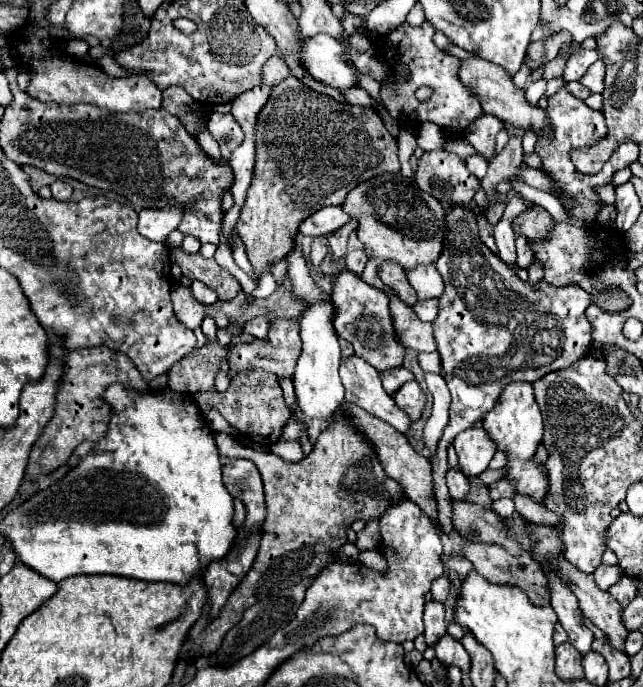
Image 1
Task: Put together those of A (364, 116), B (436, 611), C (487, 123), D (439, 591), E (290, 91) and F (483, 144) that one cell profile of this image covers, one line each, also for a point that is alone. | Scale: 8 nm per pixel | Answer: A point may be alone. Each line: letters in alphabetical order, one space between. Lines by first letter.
A E
B
C F
D

